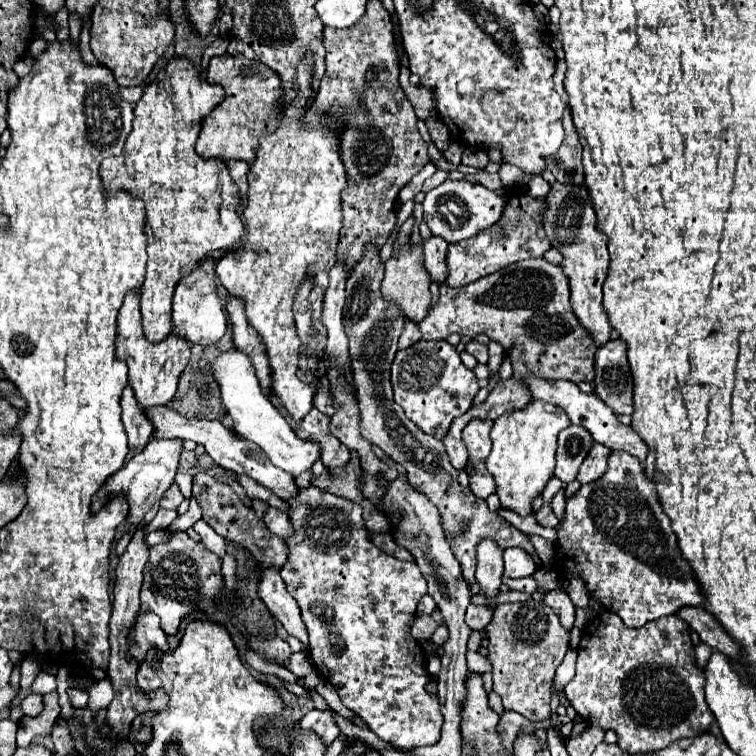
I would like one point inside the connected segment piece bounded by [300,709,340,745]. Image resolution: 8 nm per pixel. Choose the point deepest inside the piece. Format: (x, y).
(322, 724)

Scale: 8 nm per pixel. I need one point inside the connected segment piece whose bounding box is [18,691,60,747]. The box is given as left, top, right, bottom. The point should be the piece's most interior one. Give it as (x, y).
(30, 728)

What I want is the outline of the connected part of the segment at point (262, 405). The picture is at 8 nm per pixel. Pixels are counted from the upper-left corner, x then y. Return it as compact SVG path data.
M232 349L232 351L220 353L220 357L214 359L212 369L214 369L216 381L220 383L222 403L234 421L234 431L238 431L238 435L242 435L244 439L254 441L276 467L288 471L292 477L298 477L304 471L312 469L312 465L322 455L320 443L314 439L300 439L292 431L288 421L278 413L278 409L262 393L250 359L246 359L246 355L242 355L238 349Z

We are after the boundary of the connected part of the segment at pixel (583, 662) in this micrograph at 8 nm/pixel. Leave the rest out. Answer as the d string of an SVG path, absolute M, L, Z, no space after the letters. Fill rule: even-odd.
M610 611L598 613L592 623L582 631L578 645L576 675L566 685L564 693L584 723L614 729L618 735L618 747L630 755L660 751L678 739L696 737L710 731L714 713L704 699L704 669L696 665L694 645L688 635L688 625L676 615L668 615L646 623L644 627L630 629Z

